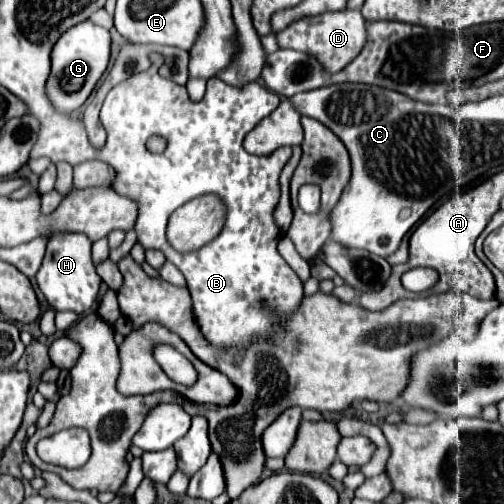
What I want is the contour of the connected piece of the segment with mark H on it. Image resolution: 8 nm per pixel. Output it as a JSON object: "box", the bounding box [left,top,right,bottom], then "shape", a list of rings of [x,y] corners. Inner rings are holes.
{"box":[36,233,102,315],"shape":[[[54,233],[50,237],[44,261],[36,273],[36,283],[56,311],[74,311],[84,315],[94,305],[102,279],[94,269],[90,247],[92,241],[82,233]]]}

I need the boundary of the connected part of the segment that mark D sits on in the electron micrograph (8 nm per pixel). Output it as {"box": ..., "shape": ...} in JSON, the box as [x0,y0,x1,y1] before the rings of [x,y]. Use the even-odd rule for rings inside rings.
{"box":[276,9,368,73],"shape":[[[344,9],[344,11],[336,11],[336,13],[322,13],[316,17],[302,17],[302,19],[290,23],[276,37],[278,37],[278,43],[282,49],[314,53],[318,57],[318,61],[326,69],[330,69],[330,73],[338,73],[350,61],[354,61],[368,41],[366,21],[364,21],[360,9]]]}

